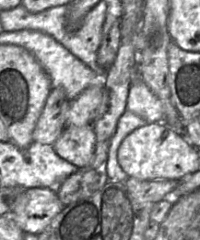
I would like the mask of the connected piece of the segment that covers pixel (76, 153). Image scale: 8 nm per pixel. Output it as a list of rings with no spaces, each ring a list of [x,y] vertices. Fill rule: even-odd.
[[[69,125],[52,146],[61,158],[79,169],[91,163],[95,145],[96,137],[92,125]]]

